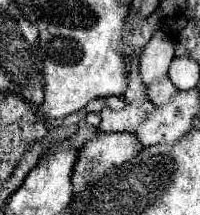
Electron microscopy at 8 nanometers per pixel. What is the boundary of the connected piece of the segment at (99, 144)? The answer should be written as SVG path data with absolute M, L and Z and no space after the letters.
M100 133L82 145L74 165L74 193L96 183L116 167L142 151L138 139L130 133Z

